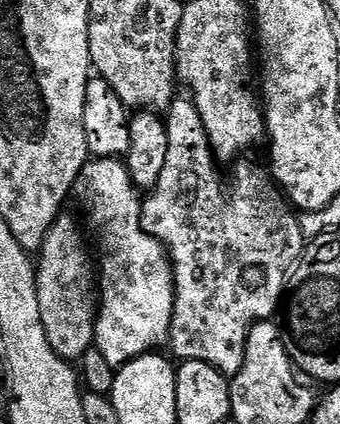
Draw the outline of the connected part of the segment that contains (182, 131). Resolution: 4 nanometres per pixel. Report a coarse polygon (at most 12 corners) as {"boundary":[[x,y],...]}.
{"boundary":[[189,97],[140,224],[174,267],[168,350],[233,376],[304,249],[271,175],[222,186]]}

